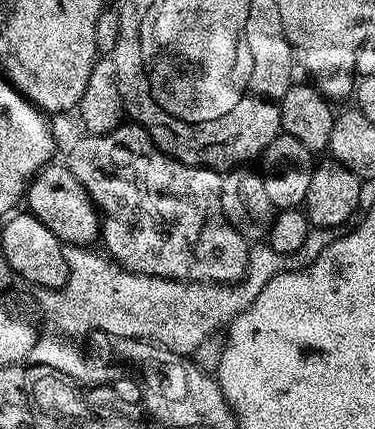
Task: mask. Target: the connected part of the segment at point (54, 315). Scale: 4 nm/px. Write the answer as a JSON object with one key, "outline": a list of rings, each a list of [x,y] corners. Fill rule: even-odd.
{"outline":[[[310,227],[307,242],[303,242],[303,246],[295,250],[295,254],[279,254],[279,250],[275,250],[268,242],[254,243],[249,250],[249,271],[235,284],[198,284],[135,274],[100,251],[89,252],[93,250],[86,250],[81,246],[74,247],[65,254],[69,267],[69,277],[65,285],[62,288],[46,288],[40,293],[42,317],[40,316],[37,341],[31,350],[28,363],[65,369],[66,374],[76,372],[81,359],[87,356],[85,339],[92,332],[106,332],[109,336],[133,336],[129,338],[137,342],[152,341],[154,345],[167,348],[170,352],[189,354],[185,352],[193,352],[196,348],[203,347],[220,328],[221,331],[228,329],[233,320],[243,314],[255,302],[255,298],[259,298],[263,286],[267,286],[271,278],[275,278],[281,272],[294,272],[311,266],[311,262],[315,262],[315,258],[319,258],[319,254],[323,254],[323,250],[327,250],[327,246],[331,246],[331,242],[336,240],[338,235],[338,229],[335,228]]]}

